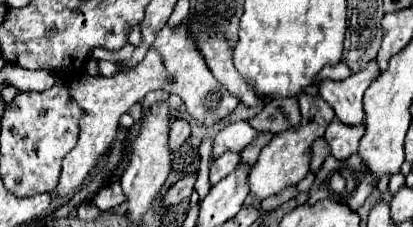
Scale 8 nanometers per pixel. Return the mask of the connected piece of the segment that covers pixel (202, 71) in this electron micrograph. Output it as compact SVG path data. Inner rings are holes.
M182 22L176 28L166 26L158 32L152 48L148 50L148 54L136 68L114 74L110 78L82 74L70 80L68 94L76 102L82 104L82 108L86 110L86 116L80 118L80 134L78 134L76 146L62 162L62 176L56 188L58 196L70 196L78 190L78 186L84 182L88 172L108 152L110 144L114 142L118 134L120 116L126 114L132 104L142 102L142 98L152 90L166 90L170 94L180 96L188 112L192 114L192 118L204 126L216 124L220 118L228 116L238 106L236 96L228 94L228 90L224 90L224 86L218 84L210 68L204 64L204 56L200 56L200 50L196 48L196 44L192 44L188 22Z

